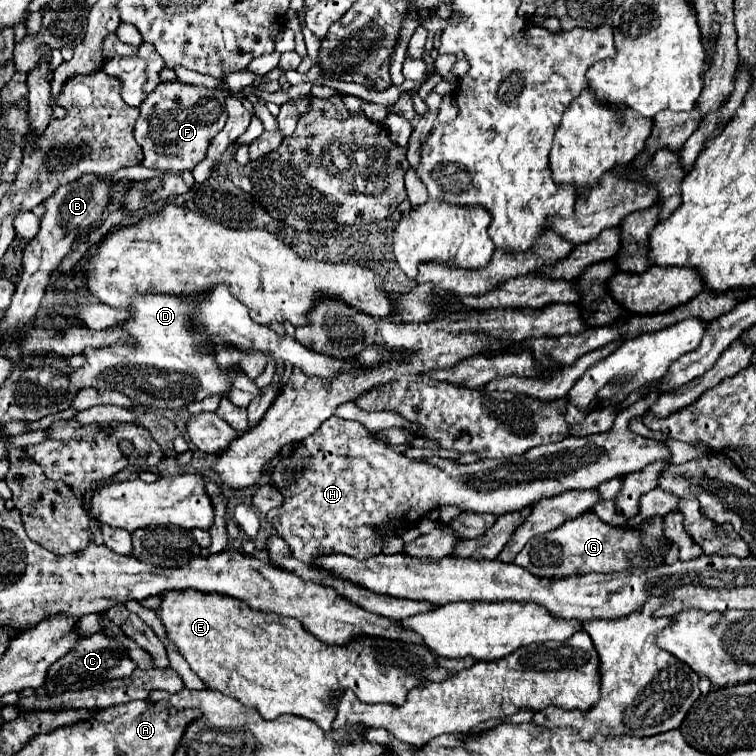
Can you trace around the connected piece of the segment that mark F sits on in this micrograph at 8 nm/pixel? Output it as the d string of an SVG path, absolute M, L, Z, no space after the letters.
M247 70L229 74L221 80L217 90L207 86L193 86L181 80L161 82L139 106L141 116L135 124L135 140L143 148L145 160L143 166L159 168L169 172L193 170L205 156L211 138L225 126L227 110L225 110L225 86L233 86L233 92L247 88L253 82L253 74Z

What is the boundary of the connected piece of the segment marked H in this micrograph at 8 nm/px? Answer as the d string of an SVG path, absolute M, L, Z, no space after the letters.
M651 392L649 398L643 398L625 408L609 432L583 438L567 436L561 442L531 448L527 454L521 454L519 458L487 458L475 464L461 464L439 456L433 456L433 460L413 460L407 458L403 452L395 452L389 442L375 438L375 434L367 430L361 422L331 416L327 418L327 422L319 426L319 430L315 430L315 434L303 438L299 446L293 446L289 454L283 456L279 464L271 470L271 484L281 492L283 504L267 512L265 520L287 542L291 554L305 564L315 564L319 558L335 552L363 560L381 554L383 538L387 534L403 534L405 530L415 528L421 518L425 518L431 510L441 506L457 506L461 510L491 512L495 516L501 516L535 504L541 498L557 496L567 490L589 490L591 486L599 486L601 482L607 482L615 476L625 476L629 472L643 470L645 466L657 460L667 464L671 462L671 452L665 444L637 436L627 428L633 416L645 414L649 410L649 406L655 402L655 396L657 394Z

